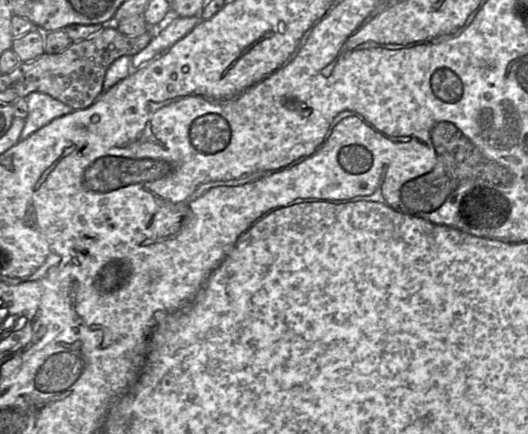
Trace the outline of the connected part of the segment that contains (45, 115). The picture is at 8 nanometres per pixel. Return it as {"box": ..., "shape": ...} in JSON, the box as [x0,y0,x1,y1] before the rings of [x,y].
{"box":[20,92,74,141],"shape":[[[33,92],[27,95],[28,116],[20,134],[20,141],[29,137],[52,120],[72,113],[74,109],[48,94]]]}

